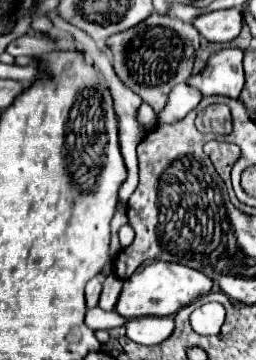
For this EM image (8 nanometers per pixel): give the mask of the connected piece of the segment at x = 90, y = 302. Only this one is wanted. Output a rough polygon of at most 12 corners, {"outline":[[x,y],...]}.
{"outline":[[97,275],[85,285],[87,309],[97,307],[103,277]]}

